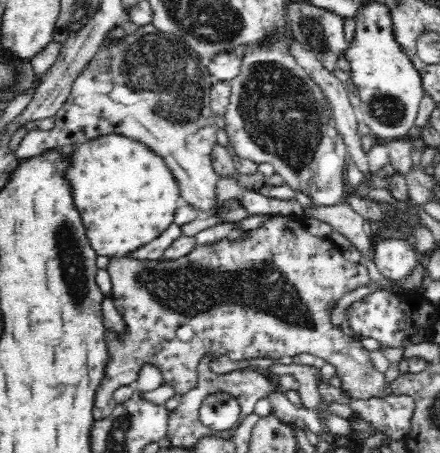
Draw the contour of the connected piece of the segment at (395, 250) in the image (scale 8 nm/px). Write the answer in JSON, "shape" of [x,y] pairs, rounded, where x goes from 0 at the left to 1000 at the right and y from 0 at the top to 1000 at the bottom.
{"shape":[[[895,521],[868,523],[850,543],[857,589],[877,614],[905,623],[927,614],[955,578],[936,532]]]}

